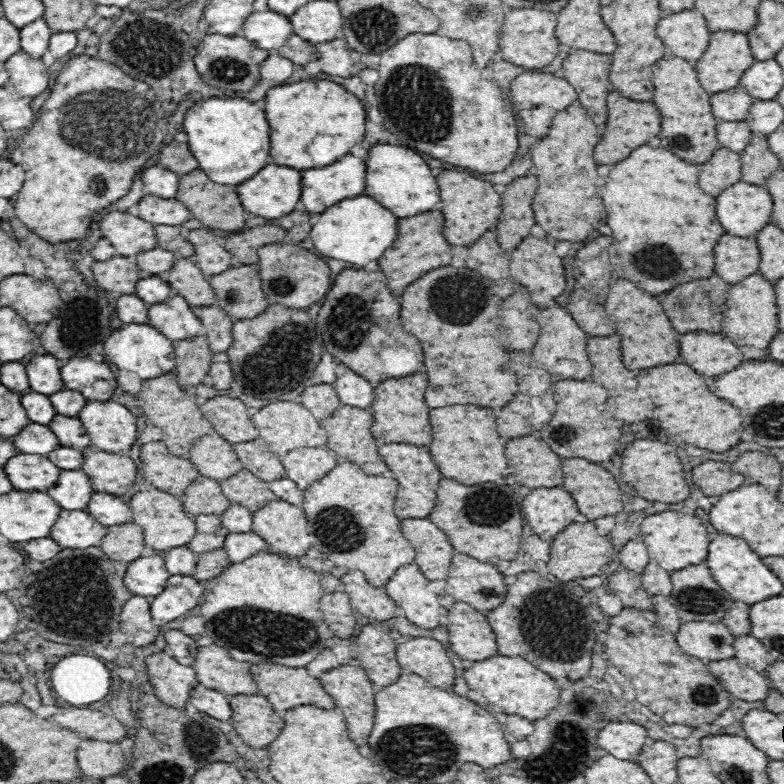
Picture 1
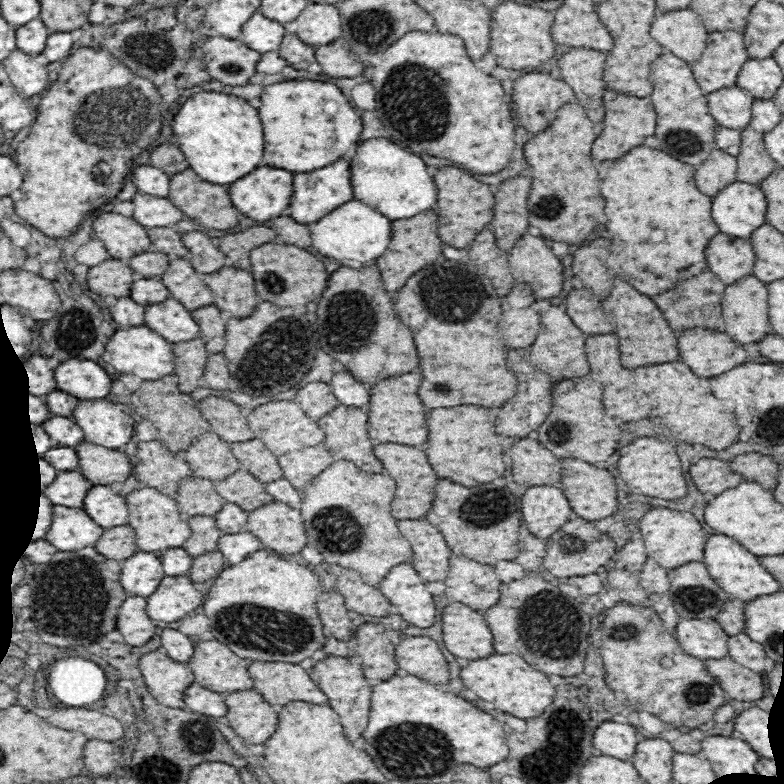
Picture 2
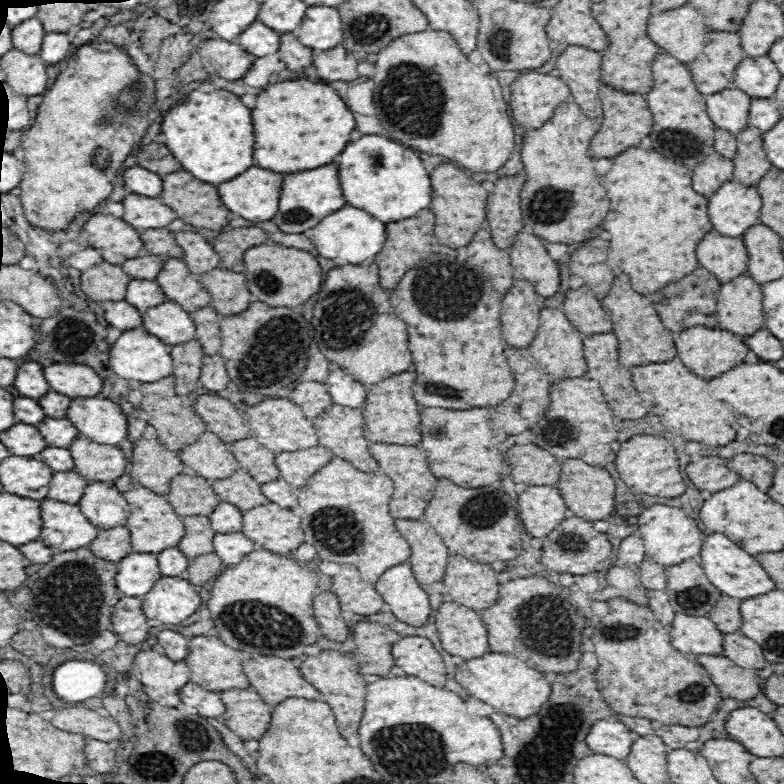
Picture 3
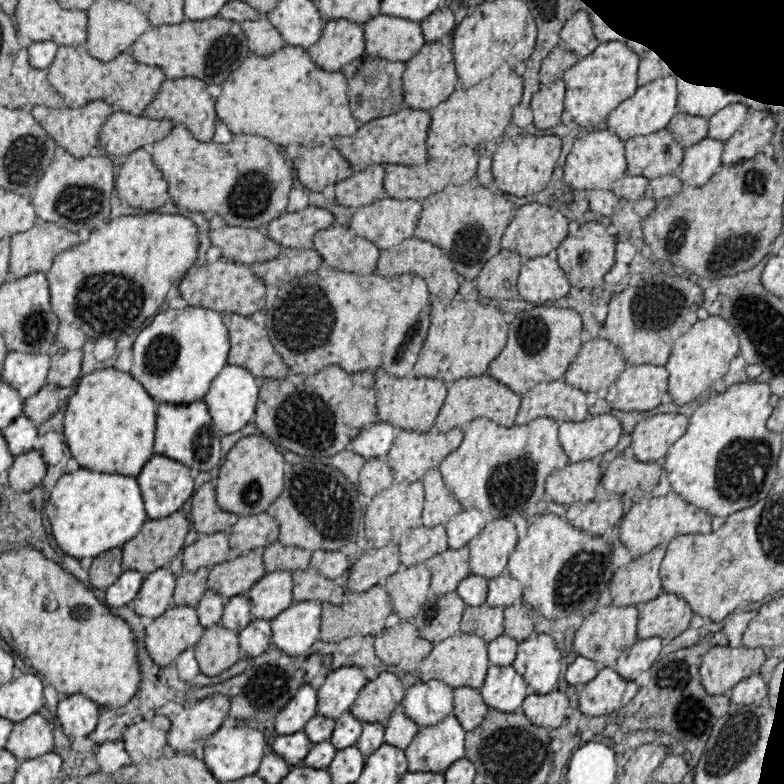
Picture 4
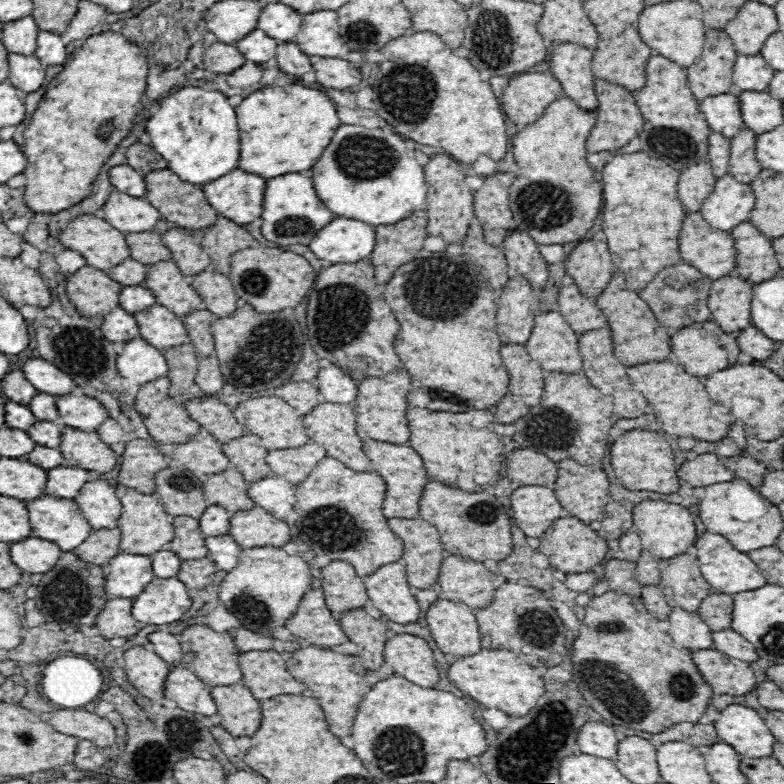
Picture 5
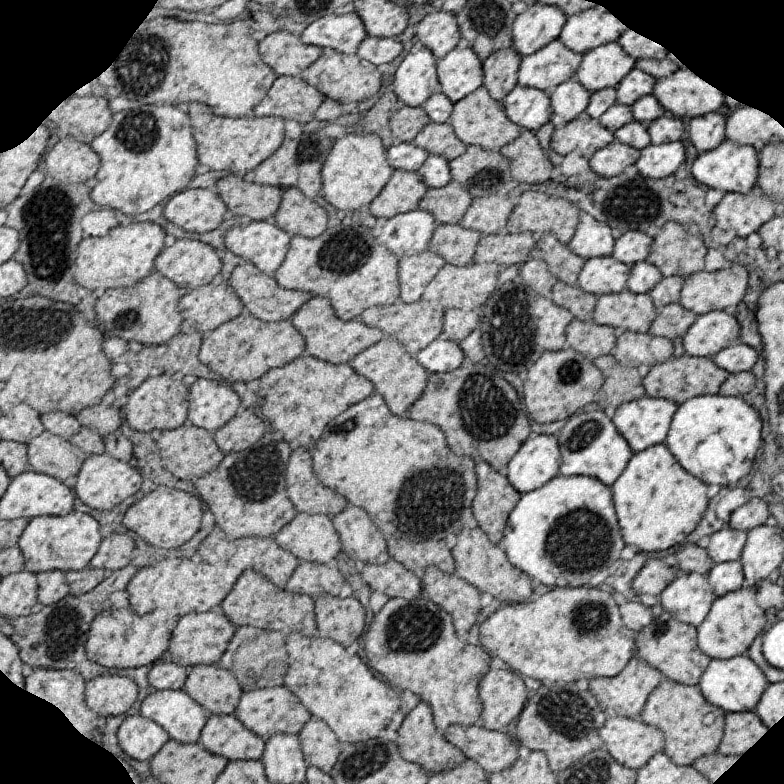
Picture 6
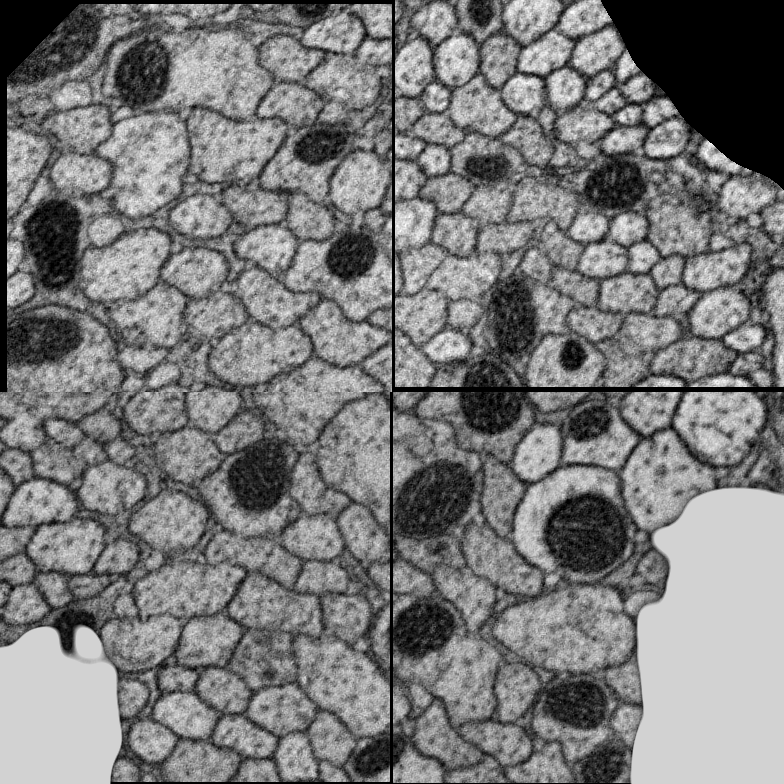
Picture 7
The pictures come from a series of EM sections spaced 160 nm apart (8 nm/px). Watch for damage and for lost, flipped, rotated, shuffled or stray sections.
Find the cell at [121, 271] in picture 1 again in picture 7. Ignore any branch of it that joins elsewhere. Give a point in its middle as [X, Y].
[683, 230]

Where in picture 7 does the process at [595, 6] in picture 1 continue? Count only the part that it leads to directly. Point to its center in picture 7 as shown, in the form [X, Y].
[544, 770]

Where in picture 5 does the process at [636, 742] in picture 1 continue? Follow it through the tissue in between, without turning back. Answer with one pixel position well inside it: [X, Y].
[600, 740]

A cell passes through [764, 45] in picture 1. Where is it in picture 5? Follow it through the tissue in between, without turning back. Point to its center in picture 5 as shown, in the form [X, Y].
[755, 23]

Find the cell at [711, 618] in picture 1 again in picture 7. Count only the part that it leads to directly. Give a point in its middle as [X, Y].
[58, 463]

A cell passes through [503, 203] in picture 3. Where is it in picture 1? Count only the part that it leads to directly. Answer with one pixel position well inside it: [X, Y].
[518, 217]

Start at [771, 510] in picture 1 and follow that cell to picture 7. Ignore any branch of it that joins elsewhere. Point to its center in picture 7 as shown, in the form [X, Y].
[74, 547]

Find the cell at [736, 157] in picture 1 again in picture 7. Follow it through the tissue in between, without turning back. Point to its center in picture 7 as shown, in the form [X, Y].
[331, 741]

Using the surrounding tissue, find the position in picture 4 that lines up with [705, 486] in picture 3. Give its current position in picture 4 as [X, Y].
[561, 112]

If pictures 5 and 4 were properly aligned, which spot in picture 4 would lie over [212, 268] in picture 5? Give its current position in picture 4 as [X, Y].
[227, 535]

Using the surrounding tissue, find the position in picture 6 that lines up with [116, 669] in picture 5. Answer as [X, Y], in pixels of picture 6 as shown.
[399, 1]

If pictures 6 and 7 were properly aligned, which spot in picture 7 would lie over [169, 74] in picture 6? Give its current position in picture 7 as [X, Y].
[166, 84]

